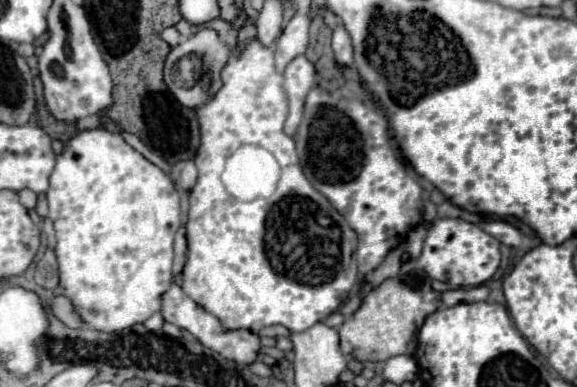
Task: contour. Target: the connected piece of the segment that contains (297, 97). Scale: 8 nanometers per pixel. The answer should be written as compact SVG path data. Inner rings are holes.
M297 56L293 62L289 62L283 76L285 76L283 88L289 100L289 116L285 120L285 134L293 136L303 118L305 96L315 84L315 66L305 56Z

